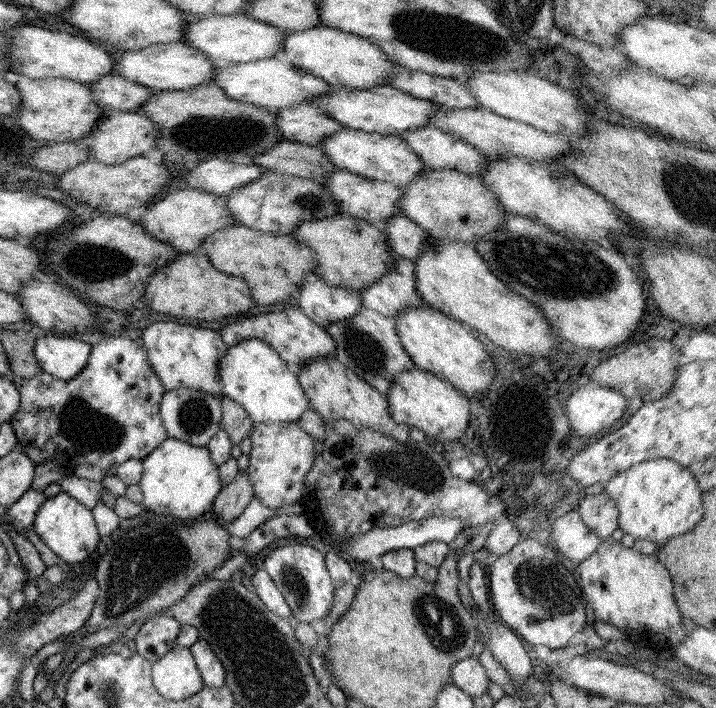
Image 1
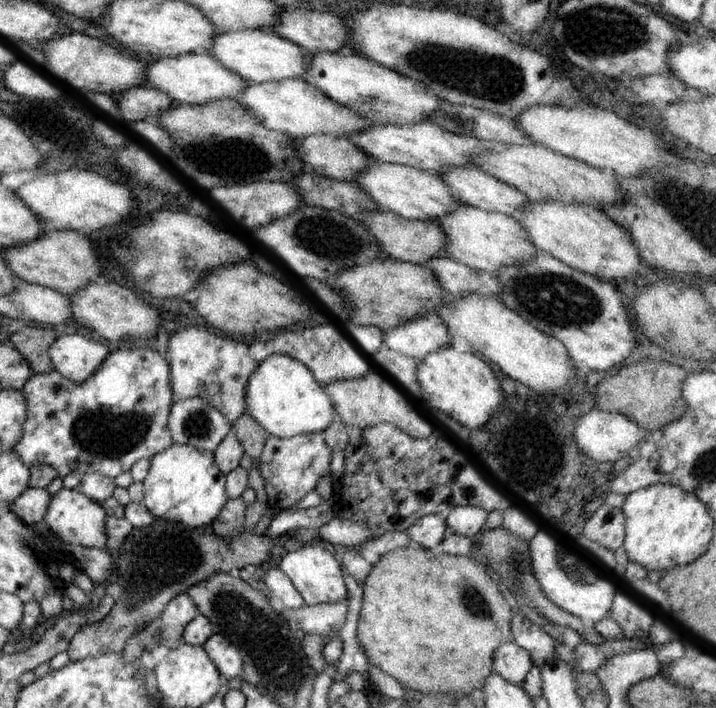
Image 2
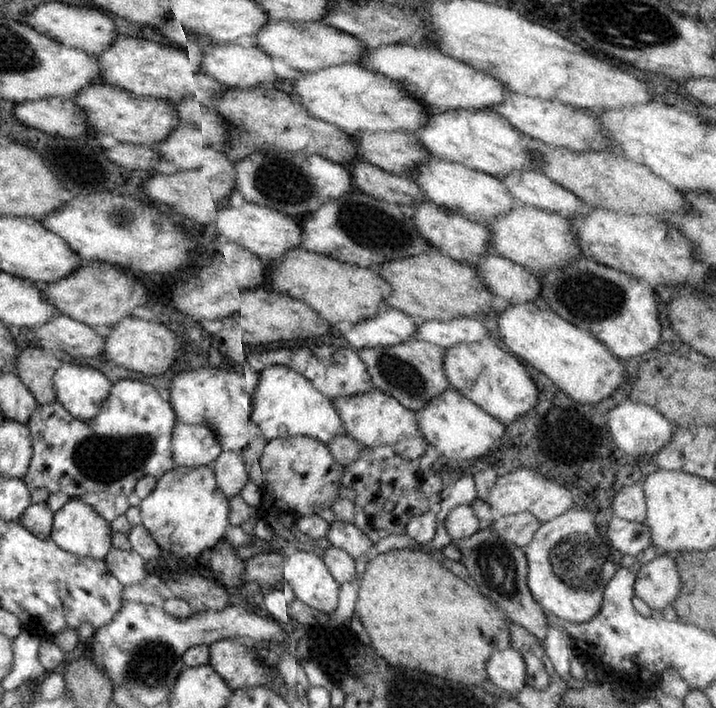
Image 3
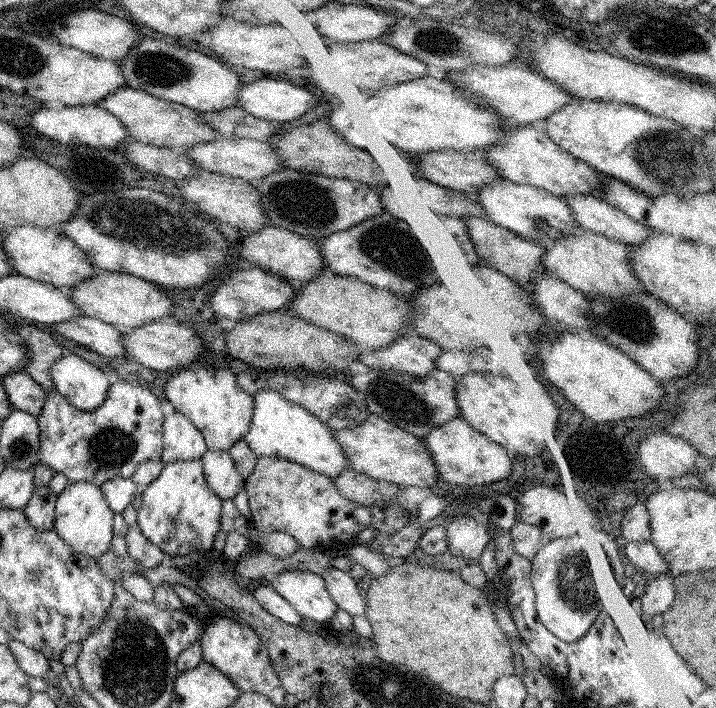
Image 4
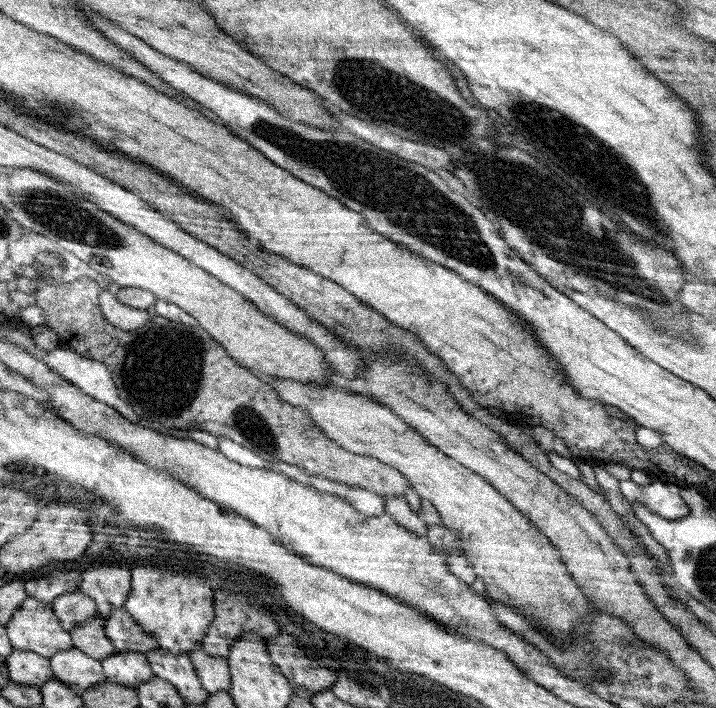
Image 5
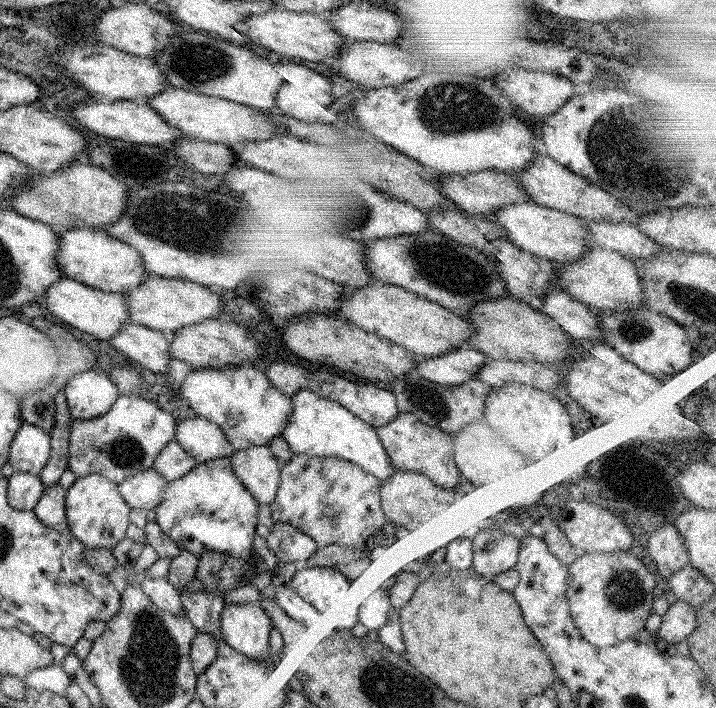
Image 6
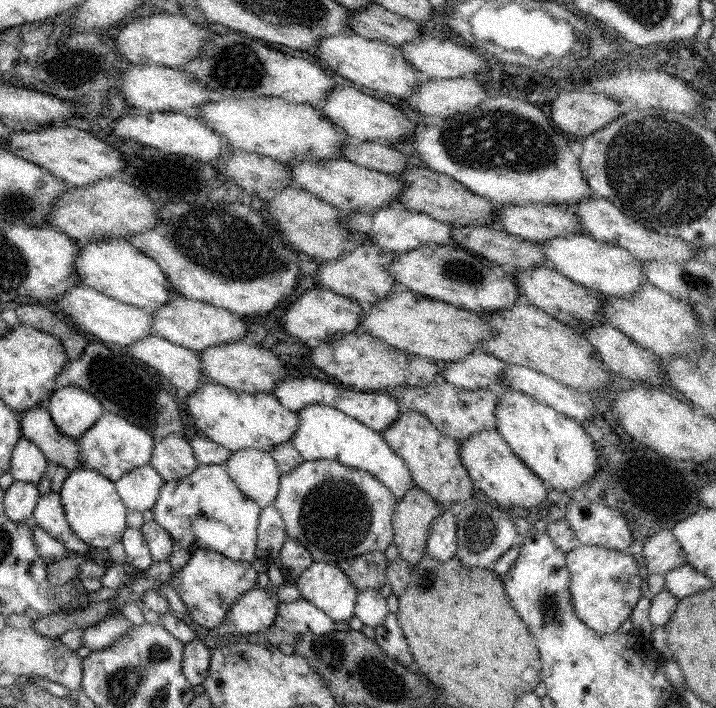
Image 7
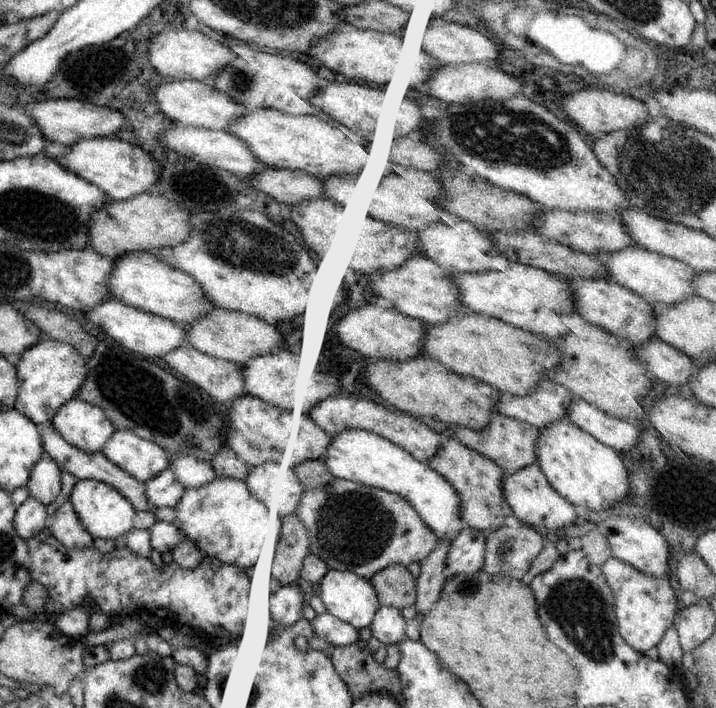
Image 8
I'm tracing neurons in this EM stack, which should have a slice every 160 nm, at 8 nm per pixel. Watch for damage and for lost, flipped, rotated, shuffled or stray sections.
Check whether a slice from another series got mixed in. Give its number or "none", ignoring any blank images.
5

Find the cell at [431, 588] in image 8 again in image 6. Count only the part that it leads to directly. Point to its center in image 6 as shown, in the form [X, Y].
[409, 500]

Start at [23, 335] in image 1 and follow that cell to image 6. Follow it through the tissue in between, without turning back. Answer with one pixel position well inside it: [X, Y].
[75, 357]

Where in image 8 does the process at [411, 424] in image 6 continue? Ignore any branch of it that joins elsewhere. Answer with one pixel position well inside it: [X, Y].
[479, 481]

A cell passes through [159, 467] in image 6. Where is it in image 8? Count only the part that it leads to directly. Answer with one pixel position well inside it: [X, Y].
[193, 473]

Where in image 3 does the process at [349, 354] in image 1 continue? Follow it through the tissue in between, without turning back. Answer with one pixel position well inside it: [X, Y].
[414, 373]

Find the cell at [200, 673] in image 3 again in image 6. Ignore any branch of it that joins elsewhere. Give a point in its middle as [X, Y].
[234, 682]

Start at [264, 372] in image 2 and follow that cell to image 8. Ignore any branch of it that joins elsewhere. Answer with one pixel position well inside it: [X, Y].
[356, 456]

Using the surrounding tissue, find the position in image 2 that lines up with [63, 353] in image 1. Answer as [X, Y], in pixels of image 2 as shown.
[71, 346]

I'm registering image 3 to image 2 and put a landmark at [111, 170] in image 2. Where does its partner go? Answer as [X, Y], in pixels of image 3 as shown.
[100, 196]

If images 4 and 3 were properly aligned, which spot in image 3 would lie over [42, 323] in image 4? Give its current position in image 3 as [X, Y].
[53, 334]

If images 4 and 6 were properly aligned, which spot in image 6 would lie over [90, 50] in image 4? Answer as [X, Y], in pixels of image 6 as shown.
[98, 36]

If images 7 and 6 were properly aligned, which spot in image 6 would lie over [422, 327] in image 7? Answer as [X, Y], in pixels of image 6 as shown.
[437, 334]

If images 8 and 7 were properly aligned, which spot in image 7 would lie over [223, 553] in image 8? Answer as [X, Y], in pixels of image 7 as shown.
[220, 547]

